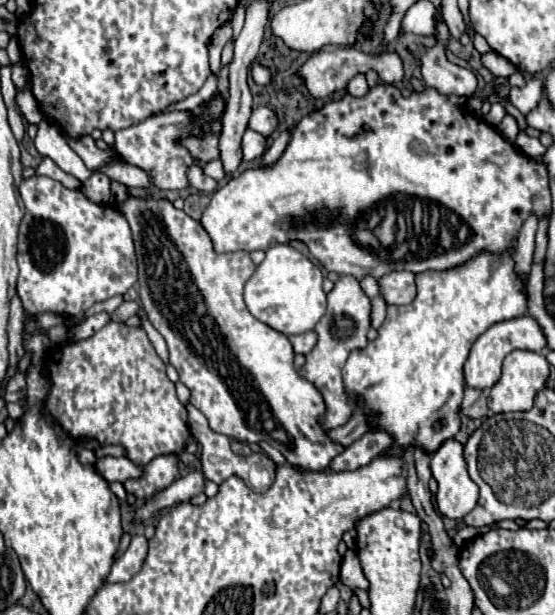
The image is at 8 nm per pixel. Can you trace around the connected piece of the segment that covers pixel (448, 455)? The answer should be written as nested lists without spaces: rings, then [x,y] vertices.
[[[447,440],[431,458],[431,472],[439,484],[435,494],[437,512],[447,518],[463,518],[479,498],[477,484],[467,474],[463,446],[457,440]]]

